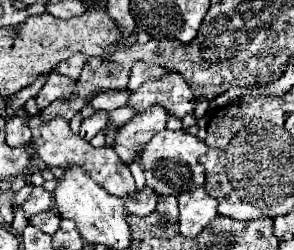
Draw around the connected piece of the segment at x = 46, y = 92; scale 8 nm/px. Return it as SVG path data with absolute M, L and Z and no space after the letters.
M52 72L46 80L46 84L42 86L40 94L36 96L36 102L38 102L38 108L44 110L48 108L54 100L64 100L64 98L70 98L74 94L74 86L76 86L76 80L70 80L66 76L60 76L56 72Z

